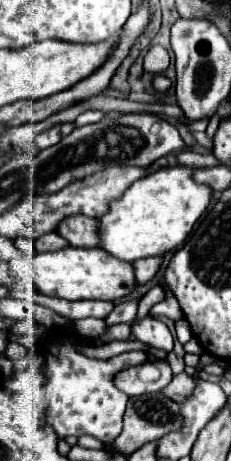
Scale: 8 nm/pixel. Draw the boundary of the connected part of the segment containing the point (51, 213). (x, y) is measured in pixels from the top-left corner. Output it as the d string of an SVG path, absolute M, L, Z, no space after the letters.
M105 167L103 171L89 175L87 179L79 179L75 183L69 183L67 187L63 187L57 193L43 193L43 195L33 195L31 199L31 237L29 239L37 239L45 233L51 233L57 229L57 225L69 217L69 215L87 215L87 217L103 217L109 209L109 203L119 199L133 181L141 179L147 175L147 167Z

